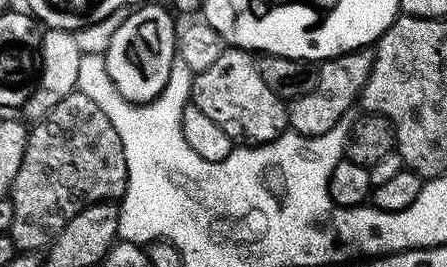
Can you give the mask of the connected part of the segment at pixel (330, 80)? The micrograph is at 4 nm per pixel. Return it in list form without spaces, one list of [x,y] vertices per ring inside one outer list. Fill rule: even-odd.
[[[370,47],[354,49],[351,53],[341,53],[338,57],[329,57],[327,61],[321,62],[317,66],[316,87],[312,87],[308,95],[293,98],[287,104],[289,128],[305,137],[315,137],[324,135],[324,131],[332,131],[332,127],[343,121],[347,116],[345,113],[361,98],[362,88],[364,83],[368,83],[373,62],[374,50]]]

